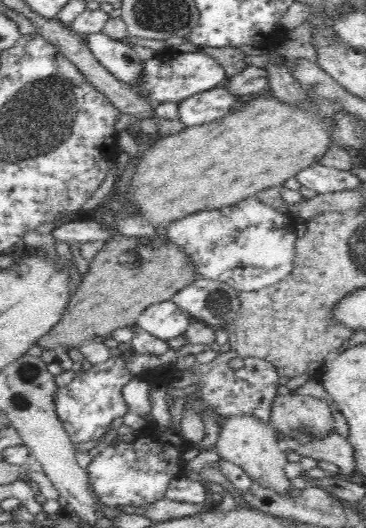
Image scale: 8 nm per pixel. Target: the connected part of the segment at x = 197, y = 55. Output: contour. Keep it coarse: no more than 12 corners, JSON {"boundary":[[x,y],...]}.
{"boundary":[[200,50],[143,60],[139,94],[179,102],[228,82]]}

